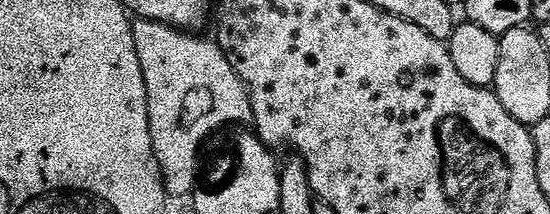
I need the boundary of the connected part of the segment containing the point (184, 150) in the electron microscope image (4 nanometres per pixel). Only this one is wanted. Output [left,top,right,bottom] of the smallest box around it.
[132,19,252,197]

